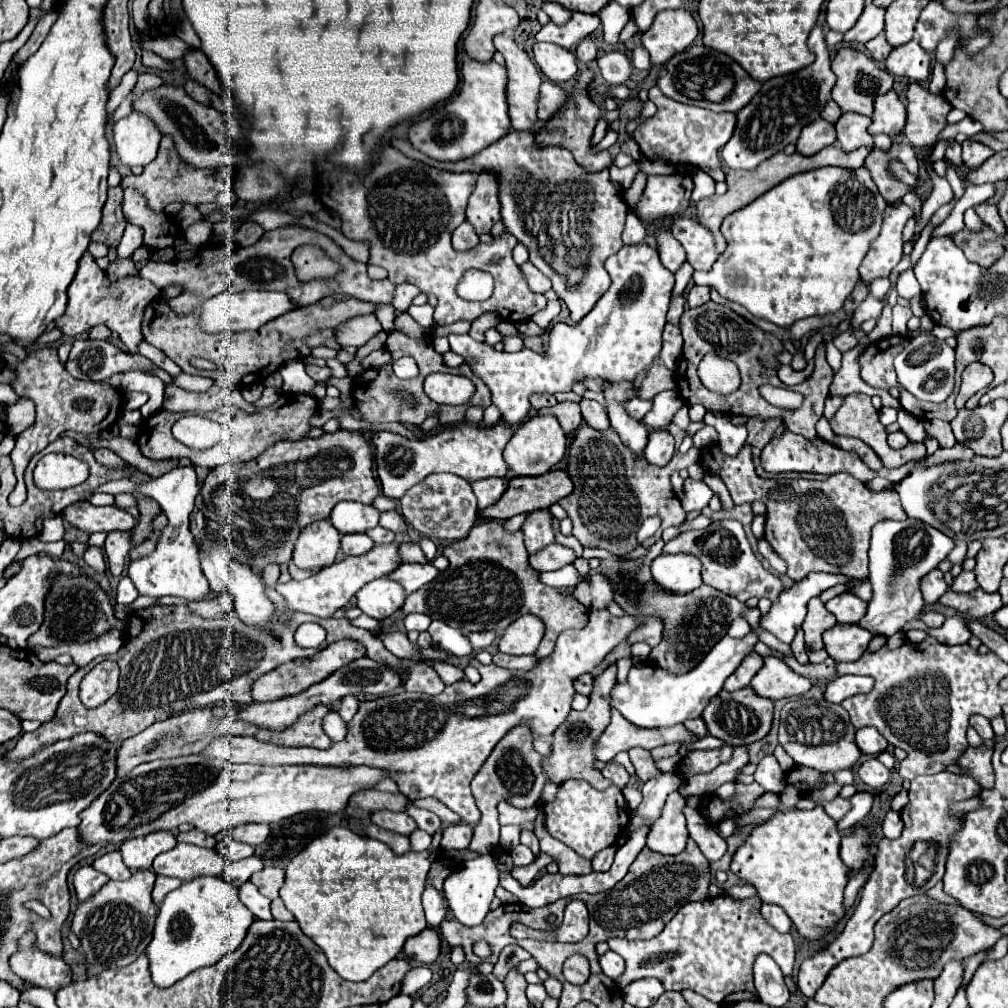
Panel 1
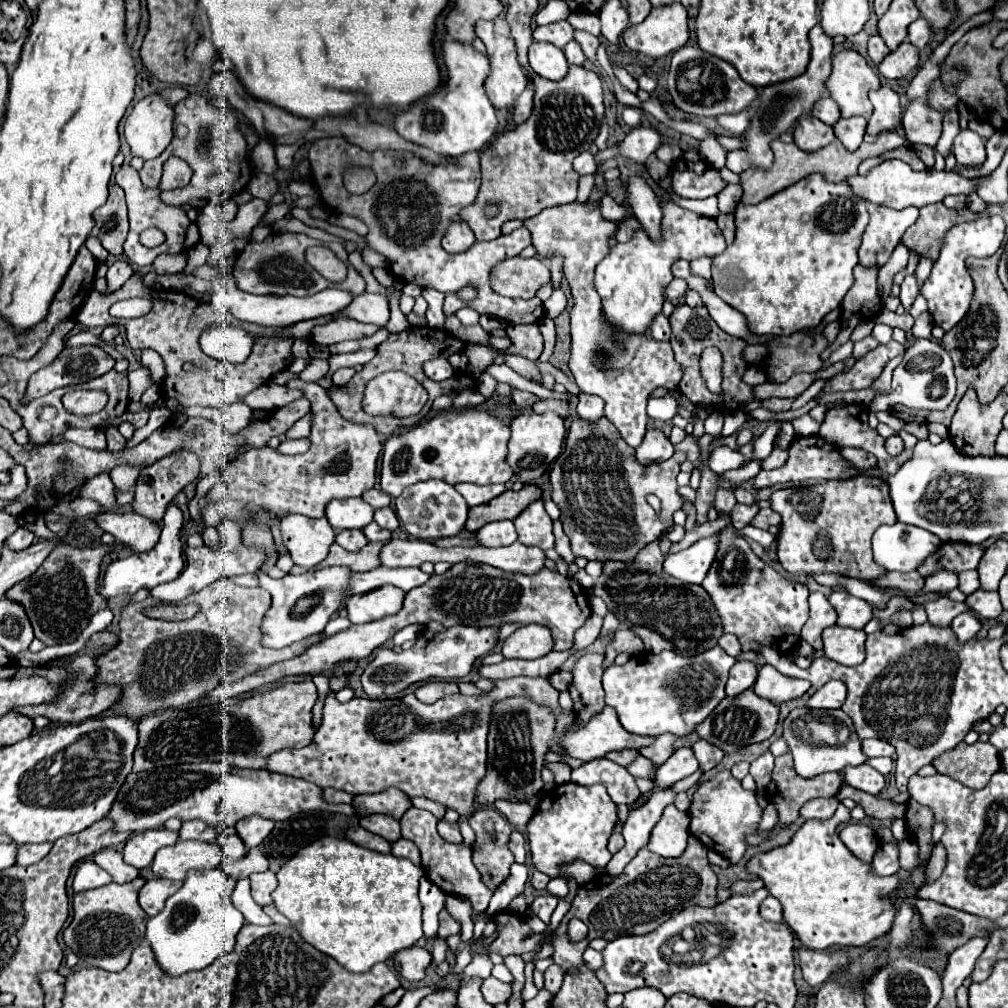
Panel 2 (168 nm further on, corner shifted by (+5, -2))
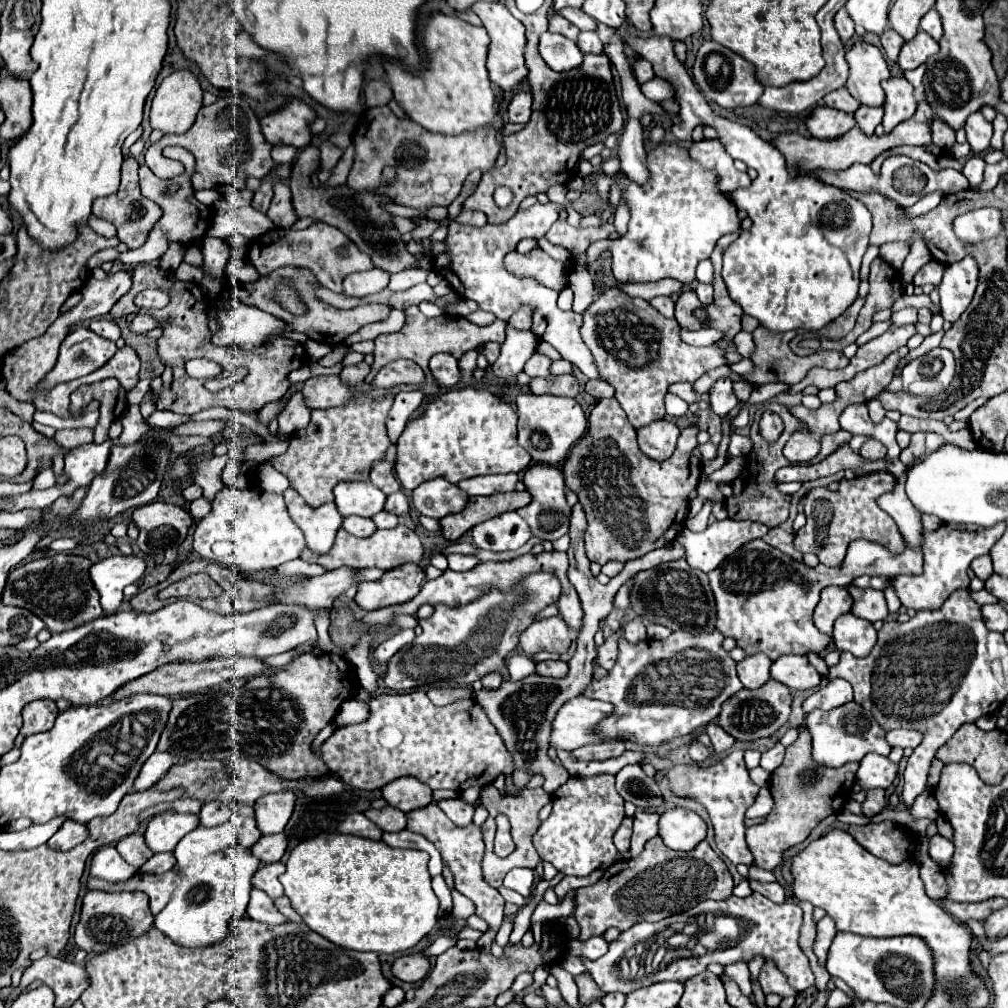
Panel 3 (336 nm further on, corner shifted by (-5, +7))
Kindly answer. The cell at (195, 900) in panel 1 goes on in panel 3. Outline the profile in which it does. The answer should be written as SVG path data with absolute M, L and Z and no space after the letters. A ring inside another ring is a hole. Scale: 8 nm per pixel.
M241 845L209 855L201 873L183 877L167 907L155 917L155 927L185 947L207 947L221 941L229 935L231 921L245 915L251 893L251 877L257 869L259 859L251 853L251 849L243 849Z

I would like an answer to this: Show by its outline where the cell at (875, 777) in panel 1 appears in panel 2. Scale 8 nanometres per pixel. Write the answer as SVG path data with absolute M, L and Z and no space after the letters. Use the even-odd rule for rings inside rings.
M867 764L849 766L849 768L843 770L843 774L845 774L849 786L859 788L859 790L869 792L869 794L879 794L883 790L883 786L885 786L883 774L879 774L875 768L867 766Z

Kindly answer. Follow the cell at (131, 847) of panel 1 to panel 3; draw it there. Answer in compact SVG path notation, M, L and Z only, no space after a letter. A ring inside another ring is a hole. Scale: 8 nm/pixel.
M163 811L149 819L145 841L153 853L173 851L177 841L183 839L189 831L199 825L199 815L191 813L177 813L177 811Z

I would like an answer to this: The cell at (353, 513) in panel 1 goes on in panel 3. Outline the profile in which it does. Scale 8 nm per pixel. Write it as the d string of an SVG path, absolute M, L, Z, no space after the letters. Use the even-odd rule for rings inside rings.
M343 481L333 489L335 505L343 517L359 515L373 517L385 505L385 493L377 489L371 481Z

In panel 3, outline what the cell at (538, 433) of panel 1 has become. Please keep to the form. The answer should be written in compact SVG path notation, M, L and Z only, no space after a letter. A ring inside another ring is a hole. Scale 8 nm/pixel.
M519 395L517 397L519 411L519 445L529 451L535 463L557 465L565 459L569 449L583 437L587 431L587 415L575 399L557 397L557 395Z

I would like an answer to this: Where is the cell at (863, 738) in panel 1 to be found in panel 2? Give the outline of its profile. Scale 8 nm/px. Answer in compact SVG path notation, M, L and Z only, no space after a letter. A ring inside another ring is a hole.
M863 740L863 752L865 756L893 756L895 754L895 748L885 742L885 740Z

